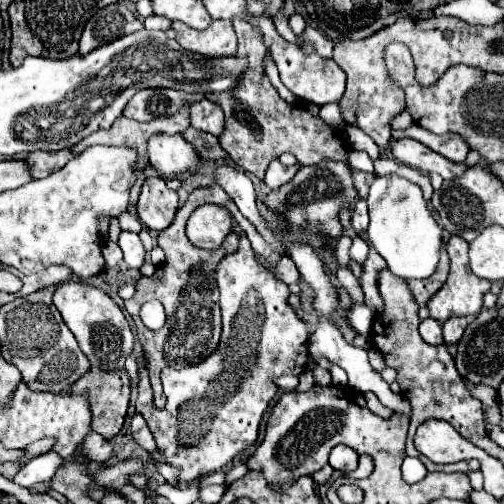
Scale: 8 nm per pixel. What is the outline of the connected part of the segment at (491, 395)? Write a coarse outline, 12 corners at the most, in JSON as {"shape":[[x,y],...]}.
{"shape":[[476,384],[470,394],[480,400],[484,408],[498,402],[498,392],[490,386]]}

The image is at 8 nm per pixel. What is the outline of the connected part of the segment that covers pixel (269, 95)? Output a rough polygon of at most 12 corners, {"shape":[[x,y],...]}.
{"shape":[[234,20],[240,86],[206,92],[218,140],[256,178],[284,152],[302,166],[348,164],[344,136],[284,102],[260,32]]}

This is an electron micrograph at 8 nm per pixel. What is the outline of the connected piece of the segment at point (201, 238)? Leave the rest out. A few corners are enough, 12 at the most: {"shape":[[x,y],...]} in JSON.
{"shape":[[202,204],[188,218],[194,246],[214,250],[232,230],[232,216]]}

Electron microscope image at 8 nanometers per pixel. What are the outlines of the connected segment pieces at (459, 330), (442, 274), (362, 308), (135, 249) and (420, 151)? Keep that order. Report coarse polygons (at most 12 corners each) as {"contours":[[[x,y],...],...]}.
{"contours":[[[448,318],[442,324],[444,342],[462,338],[468,318]],[[442,250],[438,270],[432,278],[408,280],[416,302],[426,302],[442,288],[450,268]],[[352,304],[346,312],[348,326],[370,336],[374,312],[366,304]],[[122,230],[118,246],[126,264],[138,268],[144,262],[146,250],[140,236]],[[400,138],[392,142],[394,160],[438,172],[450,180],[466,166],[454,164],[428,146]]]}

